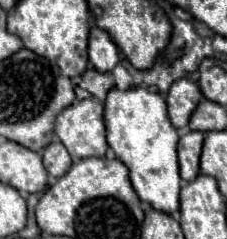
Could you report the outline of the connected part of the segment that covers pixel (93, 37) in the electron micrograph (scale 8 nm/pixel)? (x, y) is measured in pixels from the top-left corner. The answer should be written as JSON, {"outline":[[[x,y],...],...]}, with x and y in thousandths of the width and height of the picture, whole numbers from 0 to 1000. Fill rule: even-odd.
{"outline":[[[401,113],[392,130],[392,255],[427,297],[489,297],[524,264],[524,205],[471,130]]]}

